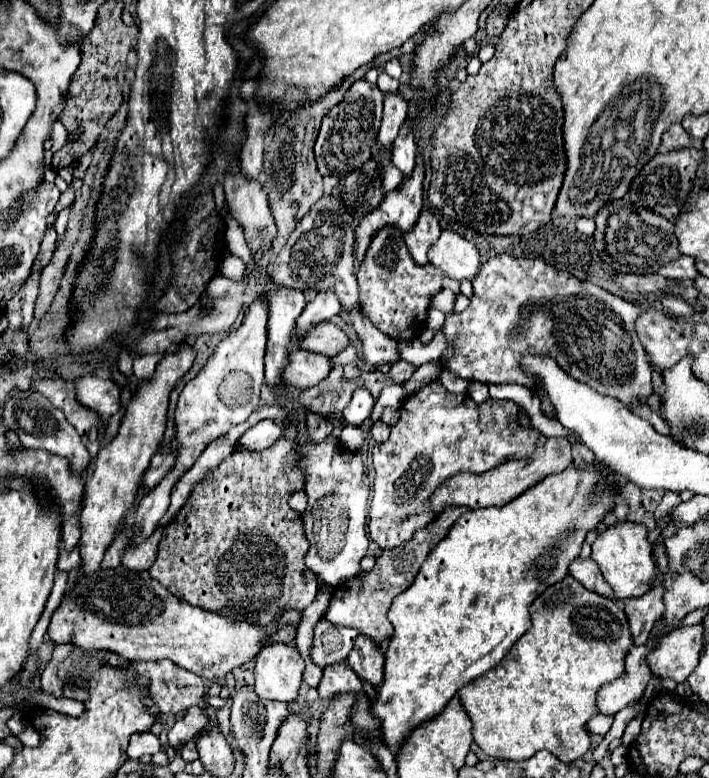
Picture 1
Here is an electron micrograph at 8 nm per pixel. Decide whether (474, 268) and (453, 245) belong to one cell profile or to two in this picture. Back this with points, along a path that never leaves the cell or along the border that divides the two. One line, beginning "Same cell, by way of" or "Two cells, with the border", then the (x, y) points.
Same cell, by way of (462, 259)

